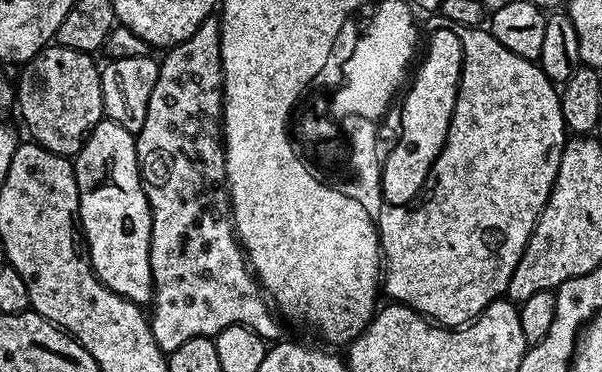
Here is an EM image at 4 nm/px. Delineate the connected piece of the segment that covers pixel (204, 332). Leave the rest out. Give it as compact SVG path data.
M215 16L207 17L190 39L171 46L165 53L168 54L160 61L158 83L154 83L154 91L150 95L150 107L146 107L146 123L142 123L142 131L135 134L140 181L152 212L152 334L166 355L182 347L186 339L215 338L216 334L231 325L244 325L253 329L265 342L275 342L281 336L281 318L266 300L260 282L256 280L236 239L236 230L232 228L232 207L224 175L224 68L220 54L219 20Z

